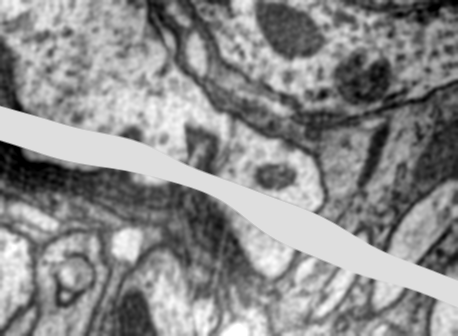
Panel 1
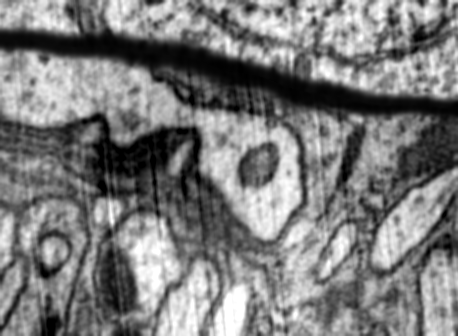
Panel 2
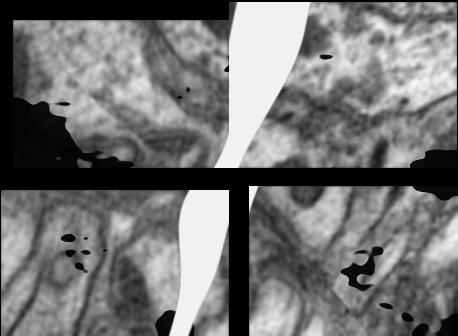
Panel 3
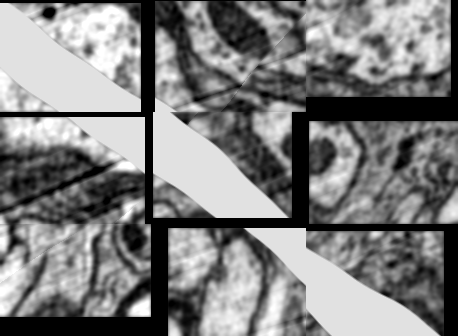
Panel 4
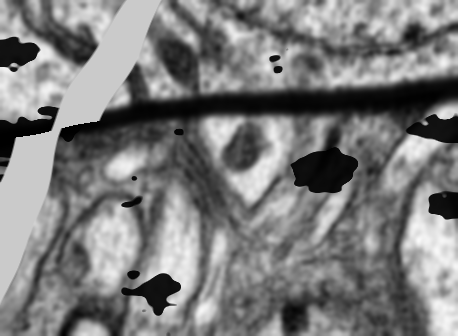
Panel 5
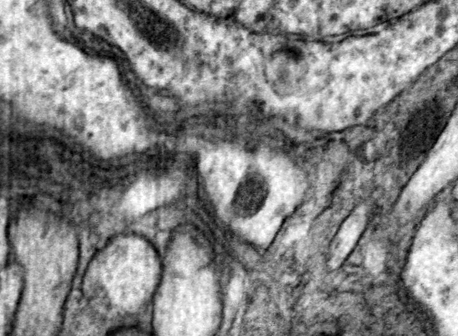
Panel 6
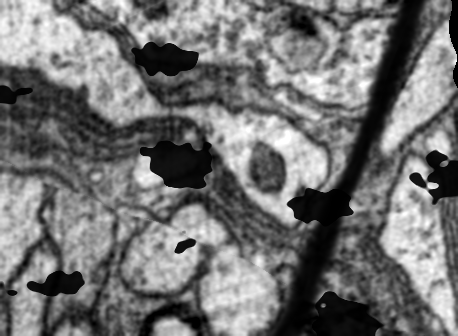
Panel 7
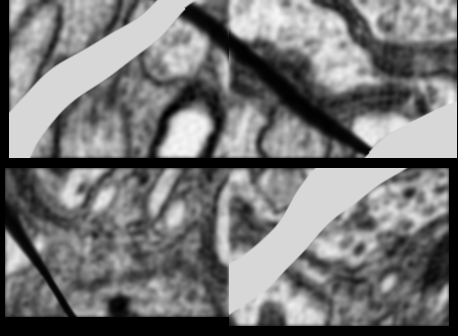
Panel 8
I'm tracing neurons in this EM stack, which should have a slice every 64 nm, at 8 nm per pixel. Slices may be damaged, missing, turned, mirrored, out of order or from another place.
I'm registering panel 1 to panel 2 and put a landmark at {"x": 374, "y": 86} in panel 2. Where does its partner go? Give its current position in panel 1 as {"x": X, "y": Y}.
{"x": 413, "y": 34}

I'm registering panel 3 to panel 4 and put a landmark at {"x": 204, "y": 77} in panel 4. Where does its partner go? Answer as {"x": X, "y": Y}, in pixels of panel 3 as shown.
{"x": 179, "y": 66}

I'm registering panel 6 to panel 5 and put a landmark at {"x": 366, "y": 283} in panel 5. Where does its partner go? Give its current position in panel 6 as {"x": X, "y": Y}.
{"x": 375, "y": 309}

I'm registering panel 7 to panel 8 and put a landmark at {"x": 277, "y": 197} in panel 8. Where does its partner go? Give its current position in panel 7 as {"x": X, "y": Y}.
{"x": 293, "y": 58}

